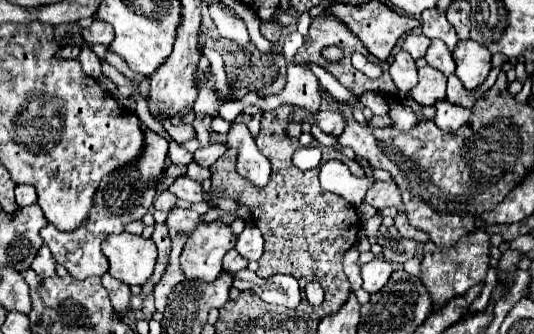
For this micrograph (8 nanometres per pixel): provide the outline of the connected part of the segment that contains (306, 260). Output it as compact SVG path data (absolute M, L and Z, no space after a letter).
M266 110L262 114L262 126L258 136L254 138L258 150L270 160L272 174L266 186L256 186L244 176L236 172L238 152L228 148L224 156L218 158L212 170L212 198L228 196L232 200L240 200L250 206L252 218L264 236L264 254L260 258L260 276L274 274L290 274L298 278L300 288L308 282L318 282L324 288L324 298L328 298L328 306L320 310L320 316L334 314L348 300L350 282L342 270L344 254L354 246L356 236L360 232L360 218L352 204L348 204L338 194L322 190L318 182L318 168L314 170L298 170L292 164L292 154L300 148L296 138L286 134L288 118L284 114L276 114L276 110Z

